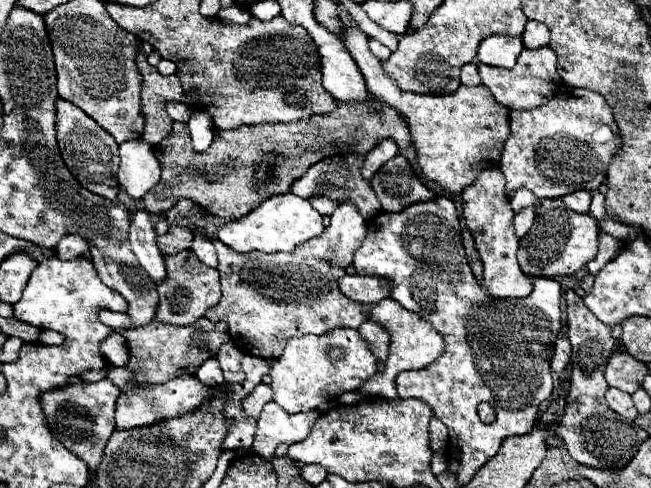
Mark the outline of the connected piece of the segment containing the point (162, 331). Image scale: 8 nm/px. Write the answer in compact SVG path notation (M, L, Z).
M207 318L197 320L193 326L165 326L161 322L151 322L143 328L121 332L129 346L129 364L123 368L111 366L109 380L119 386L119 390L127 388L127 380L135 378L139 382L169 382L183 374L195 374L197 368L213 358L223 342L229 340L227 326L223 322L209 322Z

